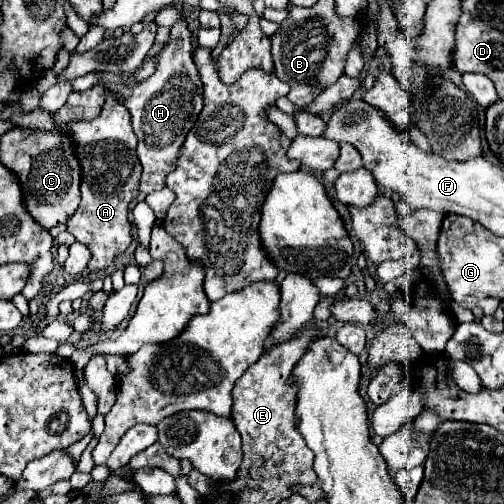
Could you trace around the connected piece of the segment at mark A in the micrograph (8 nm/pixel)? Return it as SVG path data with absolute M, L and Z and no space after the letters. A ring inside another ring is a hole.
M109 98L95 120L71 122L63 128L75 144L77 160L81 160L81 204L73 218L67 222L67 232L71 232L77 242L85 244L91 250L89 268L93 272L103 270L115 262L133 242L131 222L129 222L129 202L139 194L139 158L135 152L137 138L131 128L129 110Z

